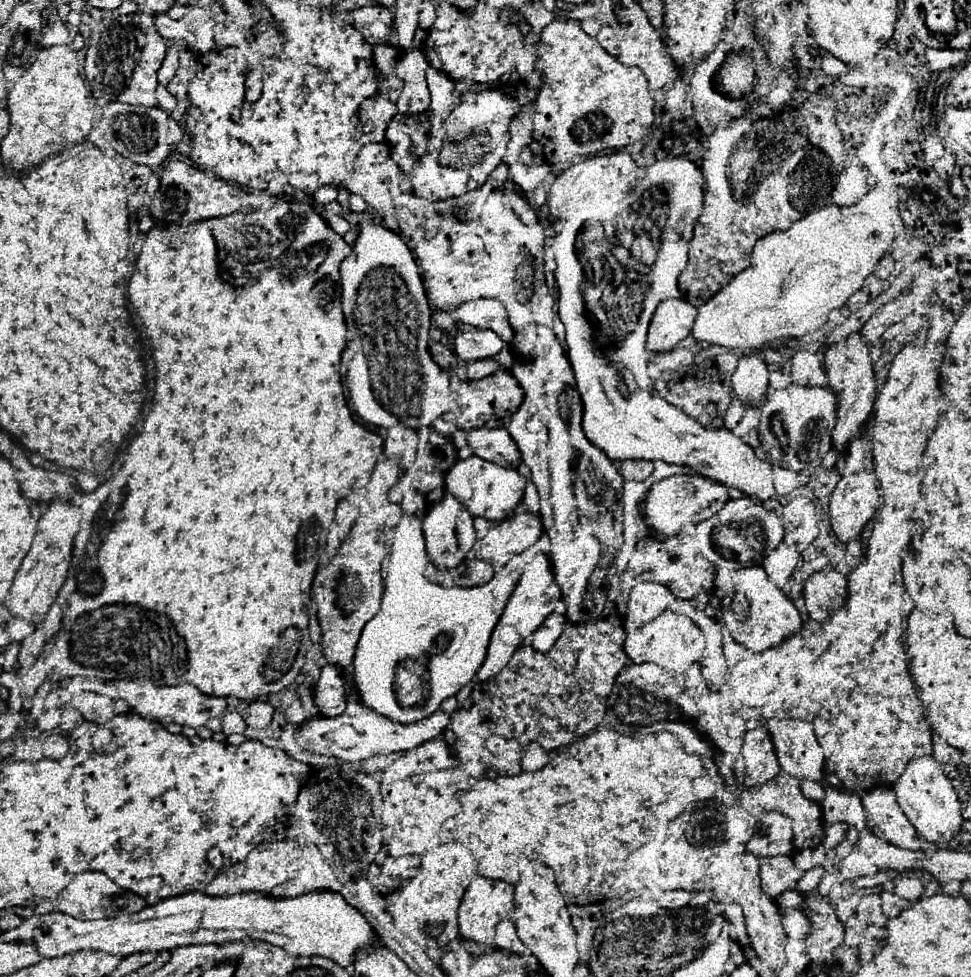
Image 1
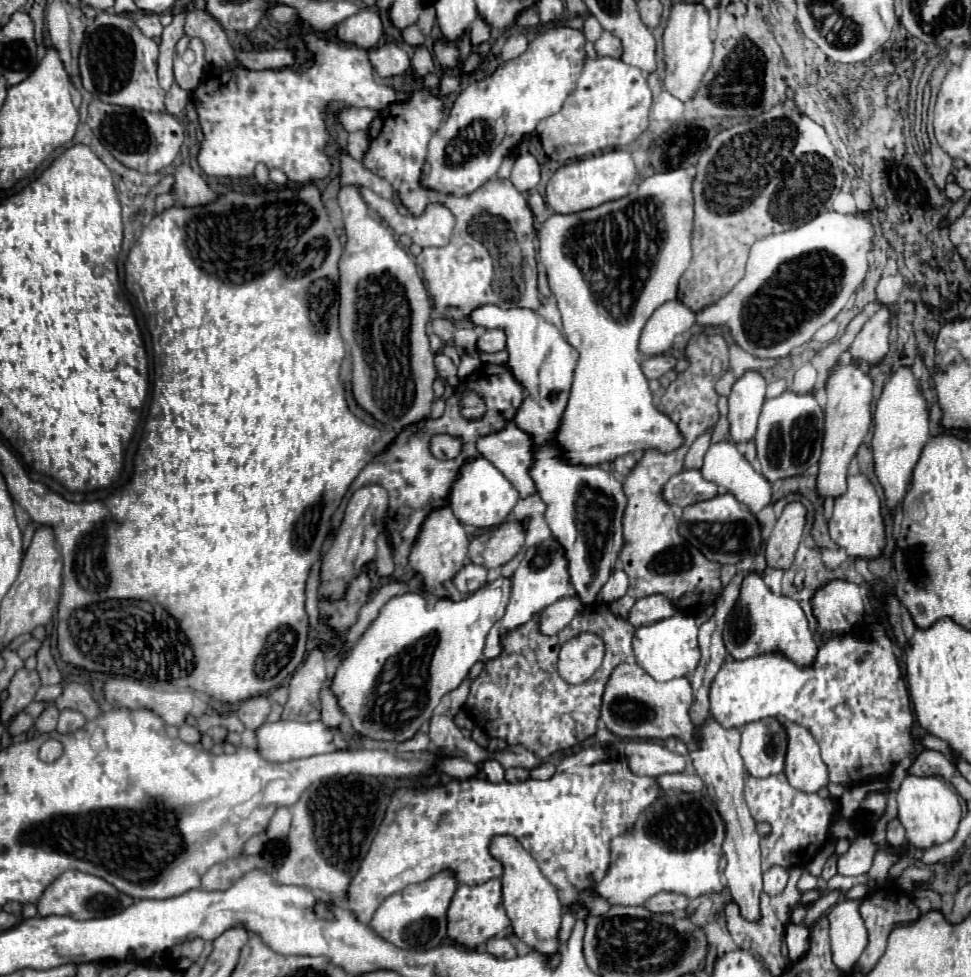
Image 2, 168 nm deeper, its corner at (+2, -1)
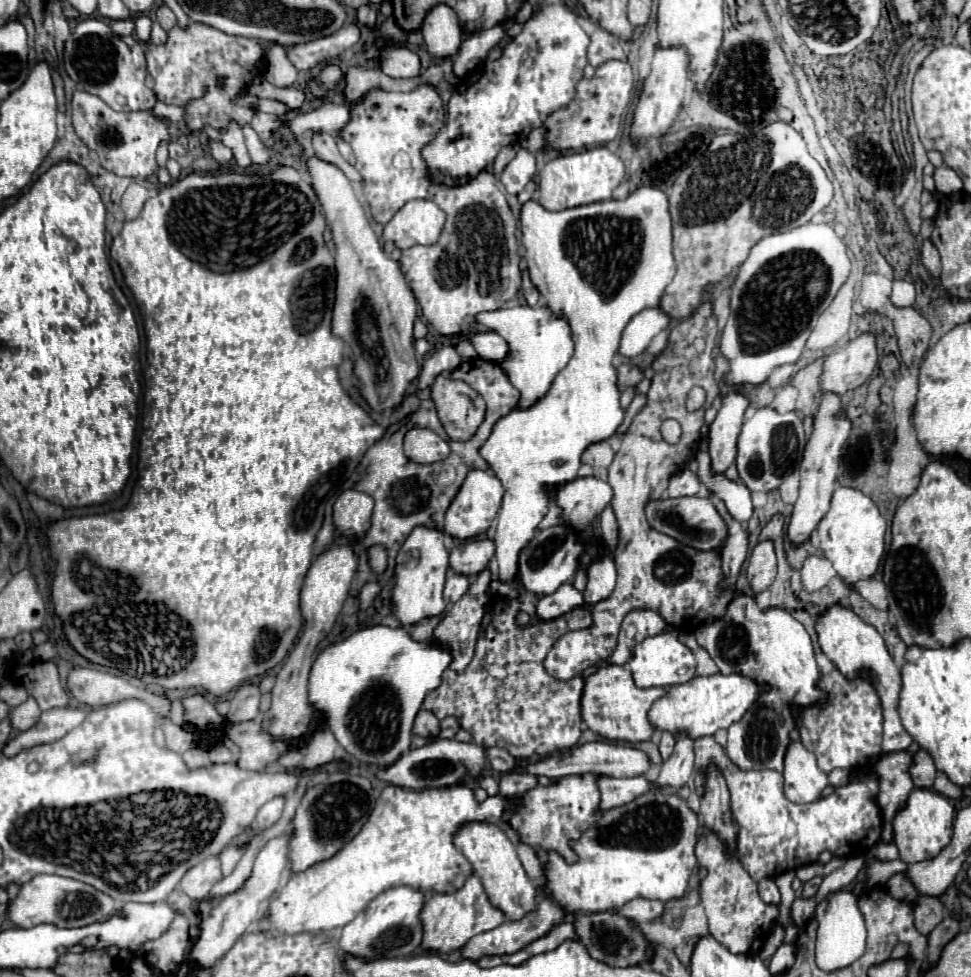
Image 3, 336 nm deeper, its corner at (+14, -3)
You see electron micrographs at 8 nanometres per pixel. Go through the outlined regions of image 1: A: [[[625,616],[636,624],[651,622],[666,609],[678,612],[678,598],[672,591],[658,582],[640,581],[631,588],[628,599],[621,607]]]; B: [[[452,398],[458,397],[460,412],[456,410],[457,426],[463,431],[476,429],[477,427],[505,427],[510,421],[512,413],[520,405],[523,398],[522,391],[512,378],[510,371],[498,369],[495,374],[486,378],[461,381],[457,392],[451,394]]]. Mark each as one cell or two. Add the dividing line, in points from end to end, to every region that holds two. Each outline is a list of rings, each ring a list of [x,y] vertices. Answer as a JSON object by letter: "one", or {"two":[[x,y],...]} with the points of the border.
{"A":"one","B":"one"}

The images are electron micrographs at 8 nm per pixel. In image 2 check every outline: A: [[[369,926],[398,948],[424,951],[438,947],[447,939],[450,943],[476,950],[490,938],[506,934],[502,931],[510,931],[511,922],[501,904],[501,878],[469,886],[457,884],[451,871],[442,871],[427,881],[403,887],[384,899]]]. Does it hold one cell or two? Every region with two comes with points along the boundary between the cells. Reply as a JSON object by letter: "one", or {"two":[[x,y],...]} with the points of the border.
{"A":{"two":[[457,884],[446,911],[447,938]]}}

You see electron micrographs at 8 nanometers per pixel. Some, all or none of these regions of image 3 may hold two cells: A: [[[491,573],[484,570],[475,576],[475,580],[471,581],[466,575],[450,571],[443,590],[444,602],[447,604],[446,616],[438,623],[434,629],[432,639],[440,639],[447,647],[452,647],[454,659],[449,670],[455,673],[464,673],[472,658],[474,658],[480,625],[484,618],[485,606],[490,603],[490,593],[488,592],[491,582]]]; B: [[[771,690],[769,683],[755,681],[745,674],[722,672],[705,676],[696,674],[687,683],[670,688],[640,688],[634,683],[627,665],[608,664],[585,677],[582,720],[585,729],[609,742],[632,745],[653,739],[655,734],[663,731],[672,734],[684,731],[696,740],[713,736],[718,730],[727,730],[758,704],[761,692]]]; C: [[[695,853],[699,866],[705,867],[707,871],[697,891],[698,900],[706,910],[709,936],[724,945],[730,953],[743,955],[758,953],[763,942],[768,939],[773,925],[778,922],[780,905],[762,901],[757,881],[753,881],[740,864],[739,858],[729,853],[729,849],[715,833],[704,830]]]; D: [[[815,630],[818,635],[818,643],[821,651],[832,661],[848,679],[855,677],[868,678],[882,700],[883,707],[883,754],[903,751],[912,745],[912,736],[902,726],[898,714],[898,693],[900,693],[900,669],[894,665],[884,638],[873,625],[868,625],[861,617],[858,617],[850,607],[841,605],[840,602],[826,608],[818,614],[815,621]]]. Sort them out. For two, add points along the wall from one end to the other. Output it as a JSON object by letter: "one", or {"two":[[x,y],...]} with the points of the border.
{"A":{"two":[[472,581],[463,595],[454,602],[447,604]]},"B":{"two":[[667,688],[665,694],[657,699],[648,711],[648,718],[658,732]]},"C":"one","D":"one"}

